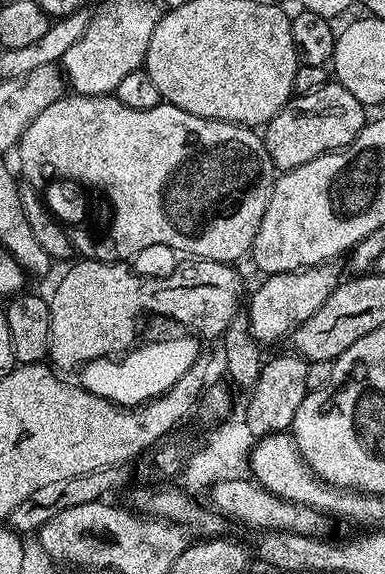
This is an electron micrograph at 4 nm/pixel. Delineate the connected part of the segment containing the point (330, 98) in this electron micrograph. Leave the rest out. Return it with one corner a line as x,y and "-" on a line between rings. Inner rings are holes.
327,84
316,92
299,94
291,97
285,108
264,127
266,151
272,160
275,171
285,172
292,168
300,168
300,164
308,164
308,160
316,160
320,156
330,154
333,150
343,150
362,131
368,121
367,107
358,103
355,96
339,84

